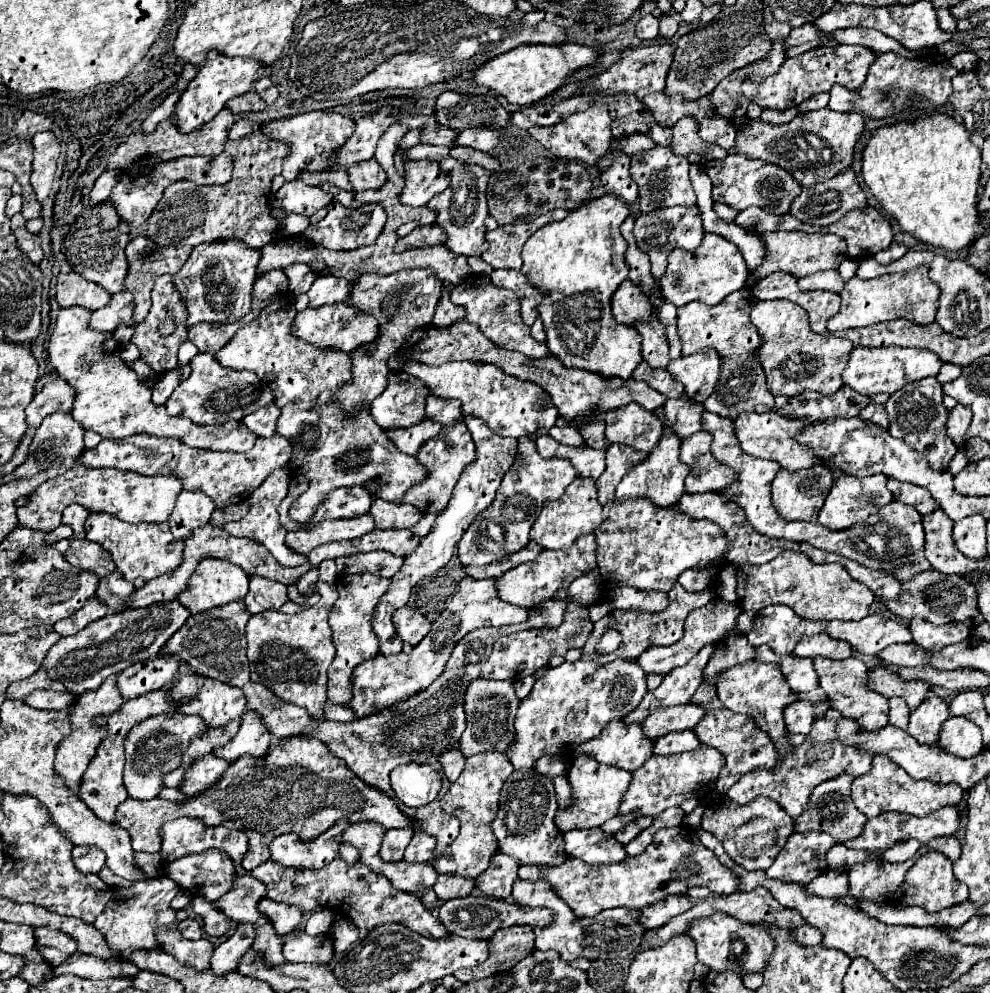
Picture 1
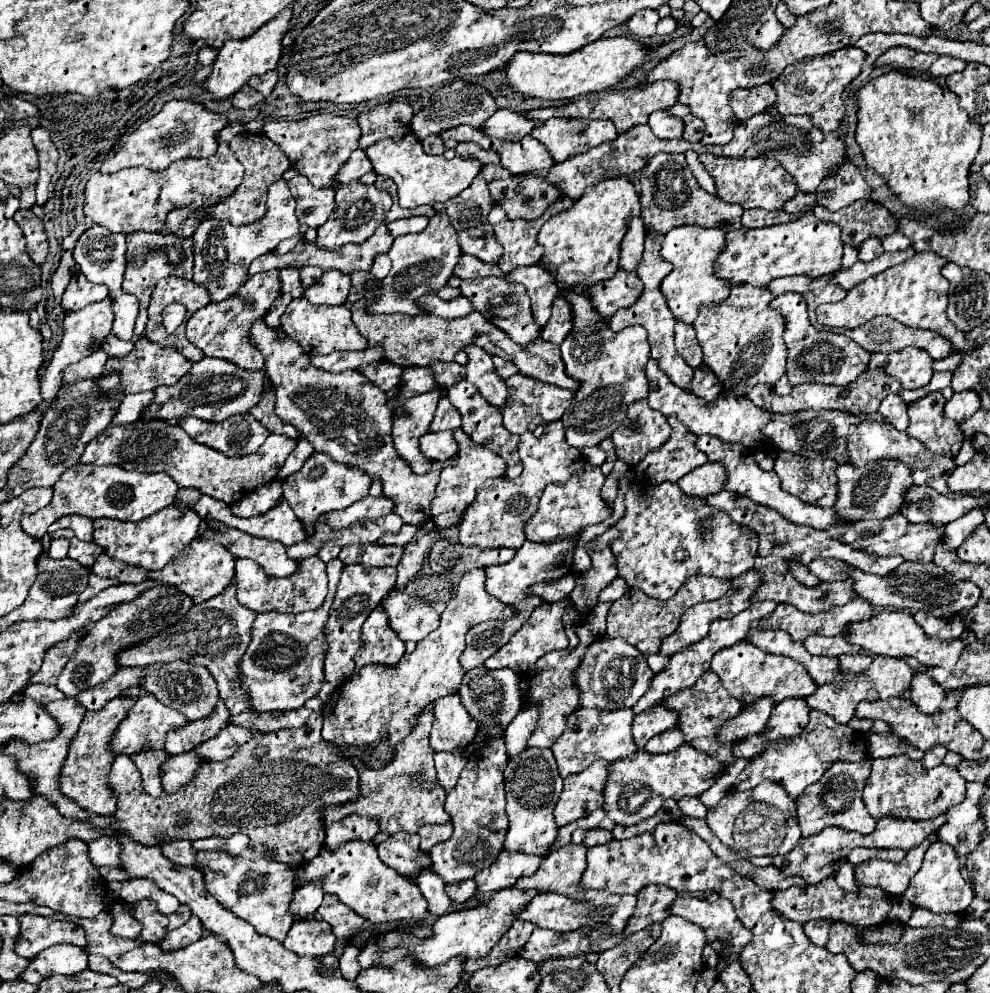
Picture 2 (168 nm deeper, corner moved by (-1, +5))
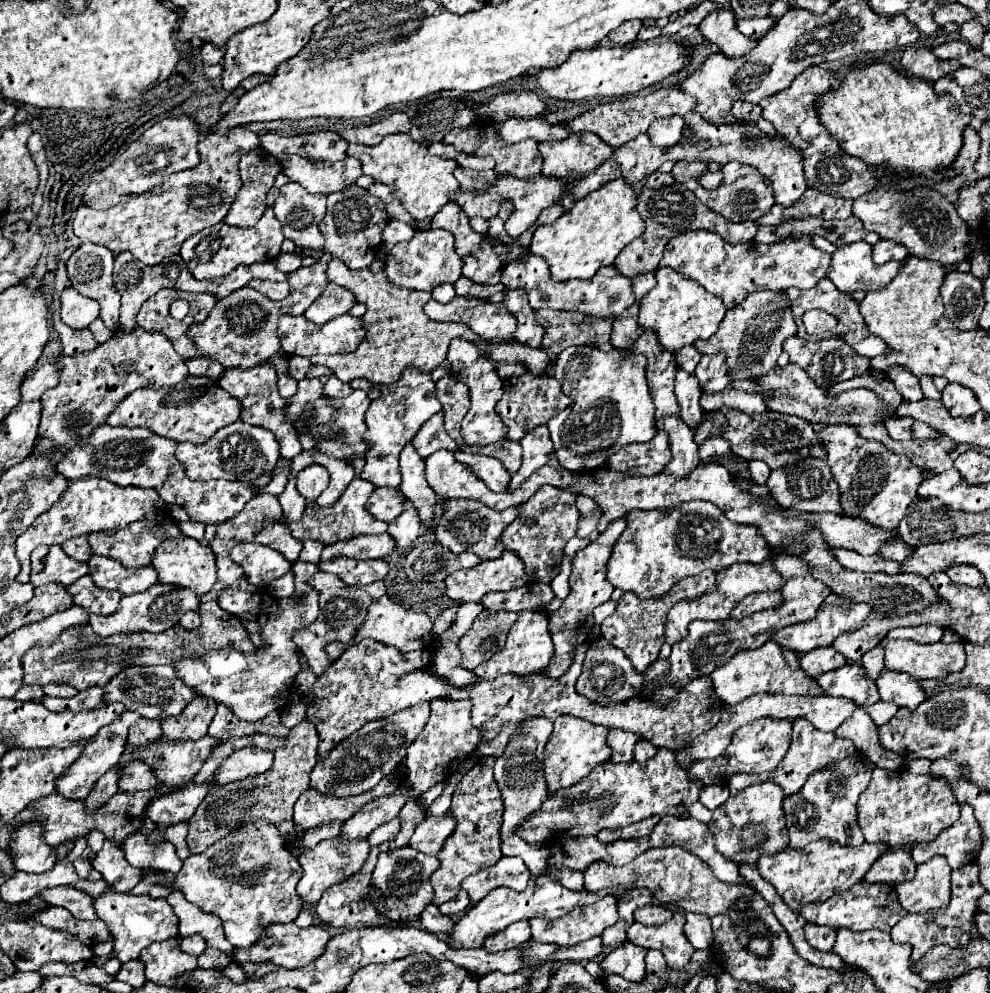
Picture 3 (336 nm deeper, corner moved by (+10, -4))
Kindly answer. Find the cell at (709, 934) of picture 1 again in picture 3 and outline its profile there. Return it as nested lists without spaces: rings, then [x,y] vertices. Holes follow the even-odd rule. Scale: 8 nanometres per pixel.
[[[648,904],[648,906],[638,908],[638,910],[634,912],[636,922],[640,922],[640,924],[644,924],[644,926],[660,926],[660,924],[664,924],[666,920],[672,920],[672,916],[674,916],[674,912],[668,910],[668,908],[662,906],[662,904]]]

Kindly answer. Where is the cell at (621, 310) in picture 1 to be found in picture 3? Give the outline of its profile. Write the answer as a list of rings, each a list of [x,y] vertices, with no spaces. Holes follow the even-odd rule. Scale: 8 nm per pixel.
[[[528,254],[520,260],[512,260],[512,264],[504,266],[502,272],[502,284],[508,286],[508,290],[522,288],[526,290],[530,298],[530,306],[534,310],[550,308],[550,310],[578,310],[582,314],[590,314],[596,318],[618,318],[628,306],[634,302],[632,294],[632,280],[616,272],[616,266],[606,266],[596,272],[592,280],[568,280],[568,282],[554,282],[548,270],[548,264],[544,258]]]

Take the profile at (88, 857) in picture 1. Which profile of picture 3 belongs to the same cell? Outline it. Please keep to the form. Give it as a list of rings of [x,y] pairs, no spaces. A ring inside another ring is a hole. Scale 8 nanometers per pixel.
[[[104,842],[102,850],[94,858],[94,868],[116,892],[130,892],[140,882],[142,874],[140,868],[134,868],[124,860],[122,848],[112,842]]]

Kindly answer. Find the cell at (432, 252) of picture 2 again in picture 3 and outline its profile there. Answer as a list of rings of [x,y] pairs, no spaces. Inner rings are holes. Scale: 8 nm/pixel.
[[[416,230],[410,242],[396,244],[386,256],[384,268],[388,280],[400,288],[432,292],[434,286],[444,282],[456,282],[462,276],[462,258],[454,250],[454,236],[448,230]]]

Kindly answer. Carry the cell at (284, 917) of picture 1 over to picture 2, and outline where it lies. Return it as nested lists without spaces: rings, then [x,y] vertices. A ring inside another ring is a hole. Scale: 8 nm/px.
[[[311,881],[311,883],[303,883],[297,887],[293,901],[291,901],[291,911],[295,913],[295,917],[311,917],[321,901],[323,901],[323,889],[321,889],[321,881]]]

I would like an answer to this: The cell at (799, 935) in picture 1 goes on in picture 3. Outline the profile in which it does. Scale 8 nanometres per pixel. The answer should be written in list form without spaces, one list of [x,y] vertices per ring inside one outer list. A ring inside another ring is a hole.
[[[806,924],[804,926],[806,932],[806,940],[812,948],[822,950],[822,952],[830,952],[836,940],[836,930],[828,928],[828,926],[818,926],[818,924]]]

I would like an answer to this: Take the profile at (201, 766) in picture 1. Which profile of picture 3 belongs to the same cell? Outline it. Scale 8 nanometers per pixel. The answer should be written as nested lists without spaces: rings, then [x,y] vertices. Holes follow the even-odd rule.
[[[132,762],[124,768],[122,776],[120,776],[120,790],[124,792],[138,792],[138,790],[150,790],[158,784],[156,780],[156,772],[152,772],[146,764],[142,762]]]

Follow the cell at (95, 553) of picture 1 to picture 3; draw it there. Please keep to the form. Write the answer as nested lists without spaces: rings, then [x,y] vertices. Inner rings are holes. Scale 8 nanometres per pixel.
[[[54,544],[46,556],[44,570],[38,574],[30,574],[30,582],[32,582],[32,586],[42,586],[48,582],[60,582],[64,586],[70,586],[72,582],[76,582],[80,576],[86,576],[86,574],[88,574],[86,564],[72,560],[62,550],[62,546]]]

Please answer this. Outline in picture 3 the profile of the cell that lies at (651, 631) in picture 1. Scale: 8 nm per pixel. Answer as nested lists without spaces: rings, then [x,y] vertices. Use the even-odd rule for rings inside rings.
[[[706,570],[706,572],[698,574],[698,576],[680,580],[660,600],[640,600],[636,594],[624,592],[624,596],[618,600],[618,606],[616,606],[614,614],[610,614],[602,622],[600,636],[606,638],[612,646],[620,648],[632,660],[632,666],[638,672],[644,672],[658,658],[658,652],[660,652],[660,648],[664,644],[662,642],[662,638],[664,638],[664,622],[666,622],[666,616],[668,616],[670,608],[674,604],[678,604],[680,600],[692,600],[692,598],[698,598],[698,596],[710,592],[714,588],[714,584],[716,584],[716,574],[712,570]]]

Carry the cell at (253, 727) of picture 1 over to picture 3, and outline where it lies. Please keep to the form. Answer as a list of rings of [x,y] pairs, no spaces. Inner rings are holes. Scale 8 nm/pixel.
[[[204,736],[194,742],[156,740],[140,752],[140,760],[156,770],[158,784],[166,788],[170,784],[188,782],[192,776],[196,776],[204,760],[212,756],[212,748],[216,748],[218,744],[220,742],[214,736]]]

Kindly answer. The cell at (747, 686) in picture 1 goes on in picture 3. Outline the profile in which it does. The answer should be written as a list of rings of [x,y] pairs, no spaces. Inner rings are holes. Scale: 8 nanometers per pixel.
[[[768,640],[768,644],[756,648],[756,650],[744,650],[744,652],[736,652],[736,656],[732,656],[732,660],[728,660],[724,666],[716,668],[712,674],[712,684],[714,684],[714,692],[720,698],[720,702],[724,704],[738,704],[744,698],[758,694],[758,692],[768,692],[768,694],[796,694],[796,696],[820,696],[822,690],[816,686],[816,682],[812,678],[808,678],[802,670],[792,670],[780,652],[780,646],[772,640]]]

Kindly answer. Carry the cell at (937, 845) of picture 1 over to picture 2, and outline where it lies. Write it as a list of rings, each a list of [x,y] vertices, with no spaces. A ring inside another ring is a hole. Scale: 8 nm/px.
[[[933,835],[919,847],[911,849],[901,863],[887,863],[873,859],[871,863],[863,863],[863,867],[855,867],[857,881],[863,885],[877,885],[891,895],[903,895],[911,877],[921,869],[923,851],[927,851],[931,841]]]

